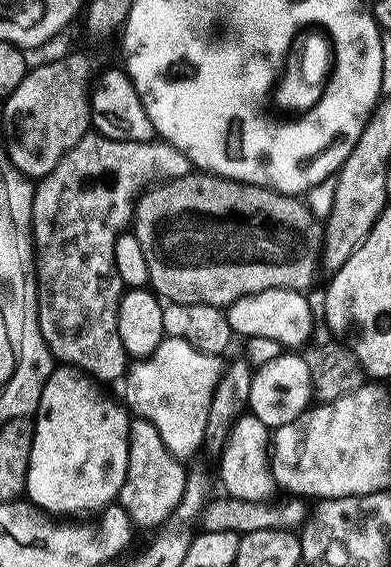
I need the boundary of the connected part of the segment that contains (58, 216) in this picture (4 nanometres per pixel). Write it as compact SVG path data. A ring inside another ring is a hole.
M88 131L80 139L80 143L76 143L76 147L69 149L64 155L64 159L60 159L60 163L56 163L56 167L52 167L50 174L41 178L33 186L34 202L32 203L32 219L30 223L34 235L34 259L36 262L38 292L38 326L42 332L42 337L46 340L46 346L49 347L51 355L59 362L81 369L82 372L90 374L99 383L107 383L106 381L121 382L125 378L128 372L128 354L124 343L120 343L120 331L118 330L118 312L120 311L124 286L122 280L118 278L117 271L114 269L114 252L118 246L118 238L131 228L134 220L134 210L139 197L143 193L159 183L174 181L177 177L183 177L191 172L192 166L188 155L184 155L184 151L180 151L174 145L167 143L167 141L161 139L152 141L117 141L116 139L103 137L97 131Z

